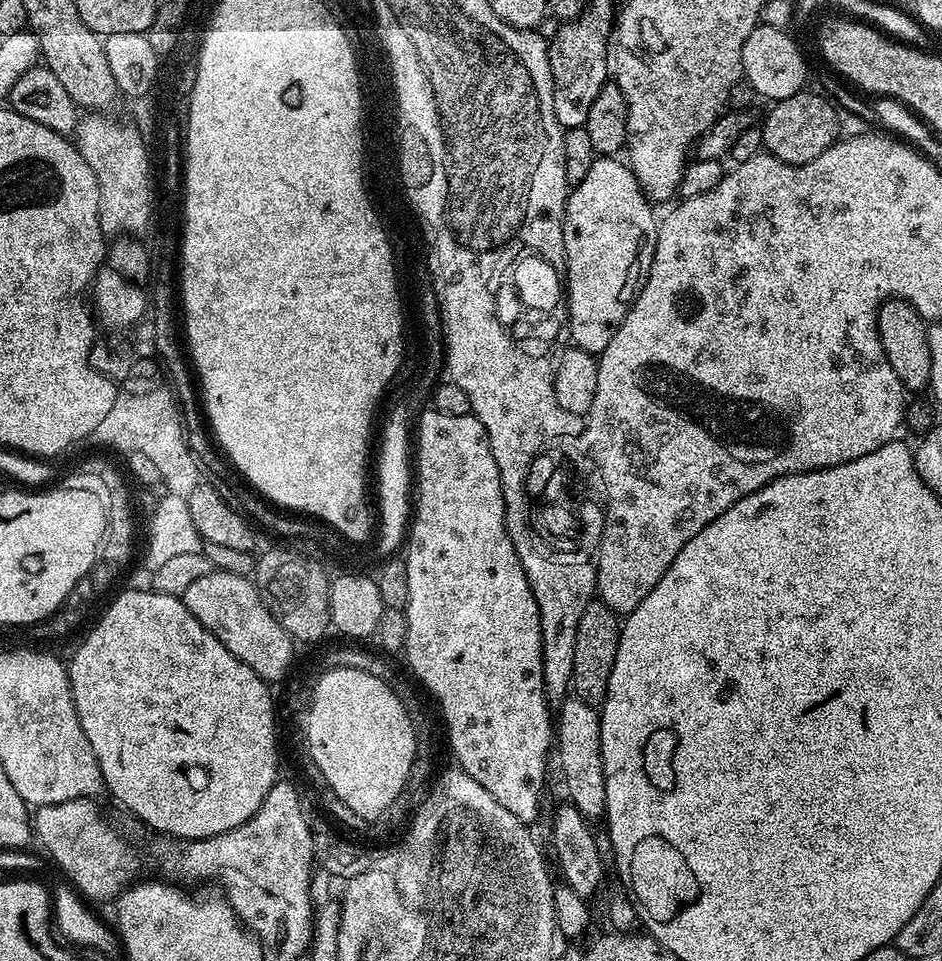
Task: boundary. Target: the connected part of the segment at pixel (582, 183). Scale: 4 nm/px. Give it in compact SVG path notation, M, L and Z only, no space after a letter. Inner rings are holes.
M600 156L593 159L586 176L571 185L568 200L564 204L564 272L566 273L567 331L572 332L571 343L575 347L599 354L610 346L610 338L626 318L629 301L620 300L628 284L641 283L646 265L652 258L652 247L656 244L658 216L652 213L653 205L631 167L623 159Z

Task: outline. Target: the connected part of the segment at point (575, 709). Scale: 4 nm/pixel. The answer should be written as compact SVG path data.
M575 698L565 699L559 708L560 721L558 718L554 724L554 752L560 755L560 768L564 771L564 784L568 787L567 799L584 815L585 820L596 822L604 816L606 806L600 714L593 705Z

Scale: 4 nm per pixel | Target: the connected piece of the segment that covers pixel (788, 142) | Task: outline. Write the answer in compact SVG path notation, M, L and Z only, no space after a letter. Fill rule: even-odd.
M801 90L795 92L790 98L782 98L775 101L769 107L772 109L769 110L768 117L765 118L764 124L762 123L762 127L760 128L760 133L764 139L762 145L763 151L769 152L771 156L787 164L805 164L806 162L810 162L810 158L818 158L818 154L822 154L822 150L826 150L831 144L835 144L841 135L841 113L838 111L837 105L827 95L819 92L819 96L816 92L808 91Z

